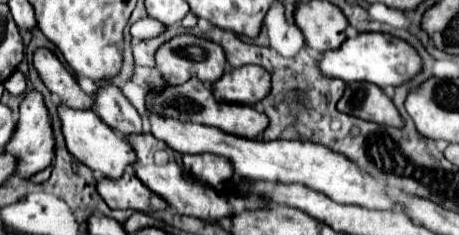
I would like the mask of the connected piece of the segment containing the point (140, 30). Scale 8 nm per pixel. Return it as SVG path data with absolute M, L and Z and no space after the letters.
M145 17L145 19L139 19L137 23L131 25L131 35L133 39L153 39L157 35L161 35L167 27L151 17Z

